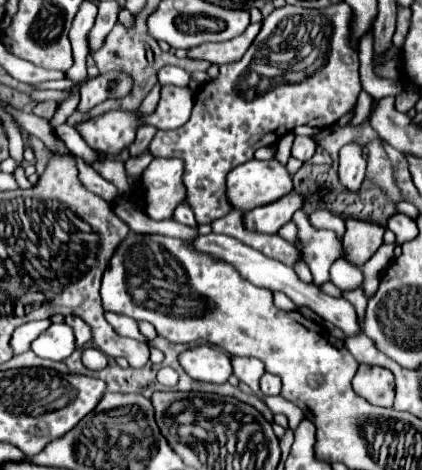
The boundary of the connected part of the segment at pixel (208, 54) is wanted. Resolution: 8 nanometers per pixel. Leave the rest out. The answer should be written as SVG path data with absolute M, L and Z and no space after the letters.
M249 24L247 30L233 38L233 40L225 40L225 42L205 42L199 44L197 48L191 48L187 52L187 58L193 60L207 60L209 64L225 64L225 62L233 62L239 60L245 54L245 48L249 48L249 44L255 40L257 32L259 32L261 24Z

